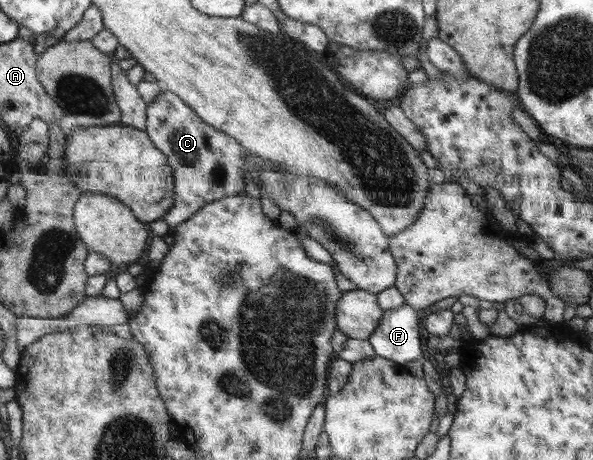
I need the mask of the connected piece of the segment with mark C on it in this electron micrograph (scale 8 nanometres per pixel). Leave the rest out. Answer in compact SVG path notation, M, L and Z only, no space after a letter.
M164 88L162 94L154 102L147 104L145 131L167 156L169 164L174 170L173 188L174 194L177 196L174 197L173 208L163 218L170 228L167 232L168 235L174 234L174 228L192 218L195 212L198 212L198 210L211 202L228 196L238 196L238 194L245 192L244 173L248 172L248 165L246 165L246 154L248 151L235 138L224 134L224 132L220 132L220 130L216 130L210 124L206 124L174 92L170 92L170 90Z

